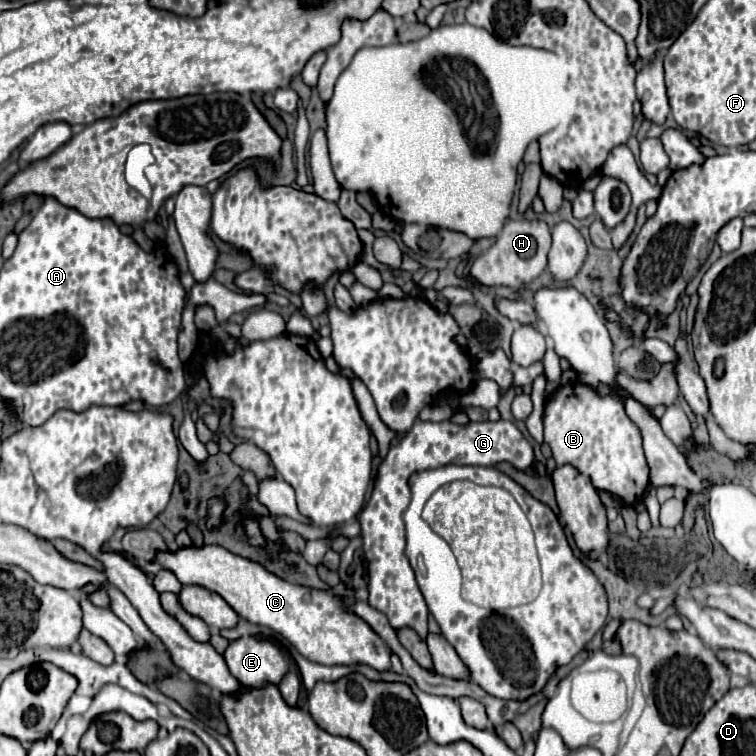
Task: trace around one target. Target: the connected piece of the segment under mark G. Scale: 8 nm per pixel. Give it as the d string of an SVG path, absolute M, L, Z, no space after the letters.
M415 420L411 430L399 438L397 446L391 446L387 456L381 460L377 468L377 476L373 480L373 490L359 514L361 524L361 538L363 538L363 554L367 564L367 590L369 590L369 604L383 612L389 618L389 624L395 630L413 628L421 640L427 638L427 604L423 594L417 586L415 574L409 566L405 554L405 524L403 512L411 498L409 476L413 472L433 470L449 462L463 462L463 464L477 464L477 466L497 466L499 462L509 462L517 470L525 472L533 464L533 446L525 440L519 428L509 420L483 420L483 422L469 422L465 426L453 424L451 420L443 422L423 422Z

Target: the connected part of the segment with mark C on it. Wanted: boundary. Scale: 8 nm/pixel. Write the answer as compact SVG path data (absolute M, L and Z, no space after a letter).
M221 546L159 552L157 562L171 570L181 584L197 584L217 592L241 618L279 632L297 648L299 654L307 656L307 660L315 660L327 666L367 664L379 672L391 670L391 656L383 640L379 640L379 636L365 620L347 612L339 598L329 596L323 590L291 584L265 570L261 564L231 554Z

